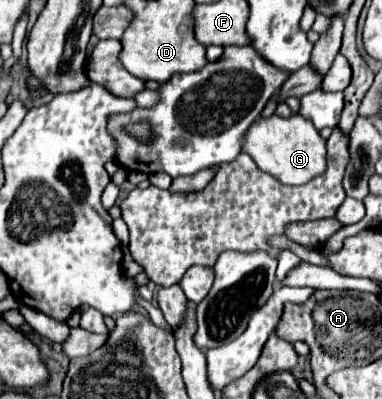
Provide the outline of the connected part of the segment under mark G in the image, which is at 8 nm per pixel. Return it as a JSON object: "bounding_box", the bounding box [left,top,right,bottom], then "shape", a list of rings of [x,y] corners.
{"bounding_box":[242,114,326,186],"shape":[[[276,114],[258,118],[244,138],[242,152],[250,154],[262,172],[276,176],[276,180],[288,186],[306,184],[326,170],[326,140],[318,134],[314,124],[300,114],[292,114],[290,118]]]}

